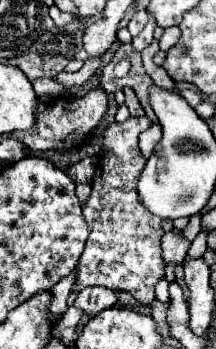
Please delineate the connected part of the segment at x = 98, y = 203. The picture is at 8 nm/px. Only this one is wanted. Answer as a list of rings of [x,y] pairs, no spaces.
[[[147,116],[129,118],[123,124],[113,122],[105,130],[103,146],[111,150],[95,170],[93,192],[83,206],[83,216],[89,226],[89,238],[77,264],[77,282],[73,290],[85,286],[105,286],[111,290],[131,292],[141,304],[155,300],[155,284],[165,274],[165,260],[161,258],[161,218],[149,214],[137,198],[137,178],[146,163],[139,150],[139,134],[151,126]]]

